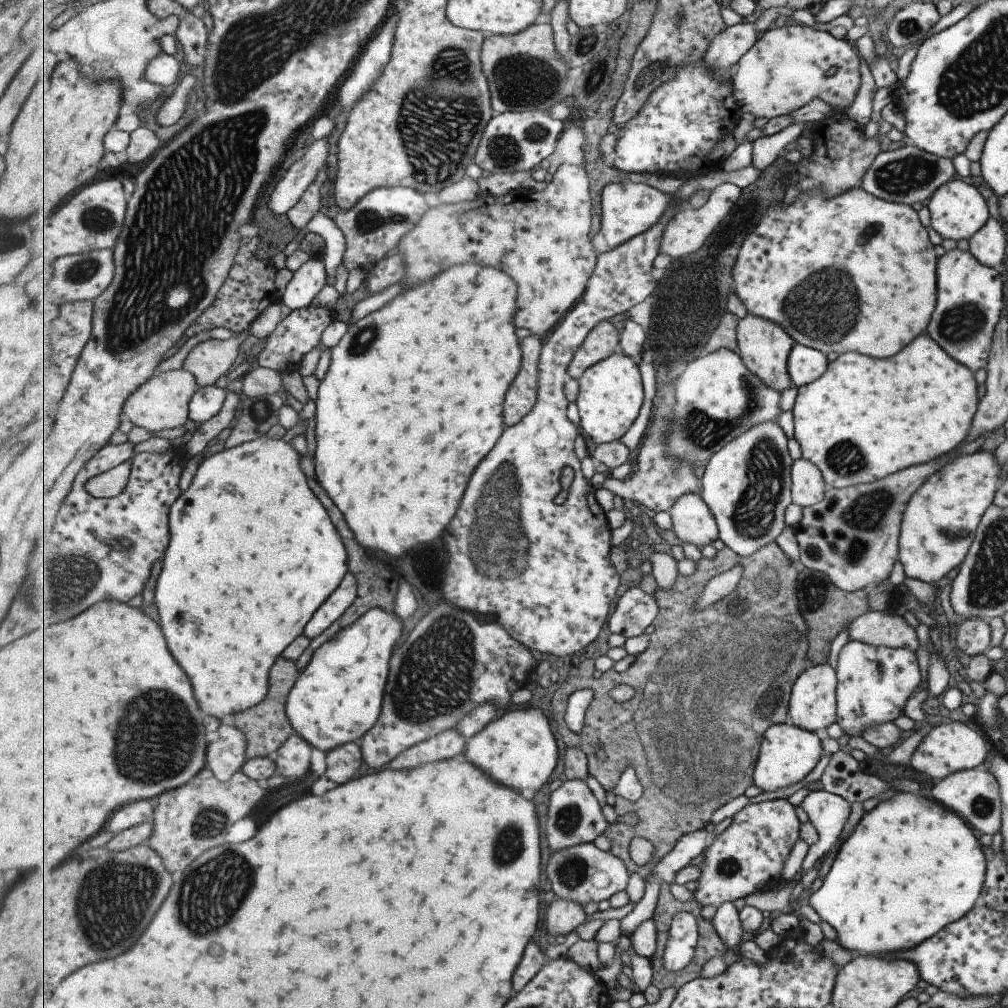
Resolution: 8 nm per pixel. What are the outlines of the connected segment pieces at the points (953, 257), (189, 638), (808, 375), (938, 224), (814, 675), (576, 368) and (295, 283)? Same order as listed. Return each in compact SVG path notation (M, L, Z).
M949 250L937 259L936 275L936 302L925 333L954 361L969 368L974 374L987 366L989 350L993 338L993 330L1001 318L1003 310L1003 280L1002 276L987 266L983 266L971 256L968 251Z
M261 437L248 443L241 443L232 449L226 448L203 460L190 487L172 506L170 530L172 531L170 545L166 550L155 589L155 603L161 612L160 625L164 630L165 638L169 638L169 648L173 650L173 656L177 658L177 662L181 662L181 666L185 666L189 678L193 678L197 700L201 702L201 711L215 716L221 722L229 721L237 713L257 706L268 697L273 665L297 638L304 635L309 622L316 616L321 606L340 589L341 582L344 582L345 576L350 572L348 548L345 547L335 524L331 522L329 512L309 488L307 476L301 468L301 456L286 438L270 440Z
M796 344L788 361L788 370L794 385L799 388L816 381L828 367L825 355L820 351Z
M957 178L951 180L951 182L945 182L933 192L929 202L927 202L927 210L931 217L931 228L942 239L954 240L955 242L969 240L990 217L985 200L979 192L971 184L967 184L963 180L957 180Z
M827 663L805 670L793 686L791 722L812 733L835 722L835 684L835 672Z
M603 321L589 333L569 365L569 378L579 380L593 365L612 356L620 344L620 334L611 322Z
M312 256L311 260L293 273L281 302L293 311L309 307L313 298L325 288L325 284L327 284L327 270L325 270L323 259L319 256Z

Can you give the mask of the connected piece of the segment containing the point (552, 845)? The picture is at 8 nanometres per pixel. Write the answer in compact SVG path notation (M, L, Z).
M567 779L560 788L553 791L550 795L547 818L546 837L549 848L555 852L563 848L593 842L599 836L607 835L611 828L593 790L587 786L585 780Z

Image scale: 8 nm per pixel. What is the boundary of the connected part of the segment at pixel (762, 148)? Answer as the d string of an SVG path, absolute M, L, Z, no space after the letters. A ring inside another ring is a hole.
M797 122L778 134L755 140L752 166L760 171L770 168L802 136L803 126Z

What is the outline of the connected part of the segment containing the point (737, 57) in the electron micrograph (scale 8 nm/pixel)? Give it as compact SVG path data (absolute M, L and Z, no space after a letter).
M753 23L728 26L713 39L703 60L716 68L716 76L721 81L733 80L738 62L757 44L761 35Z

